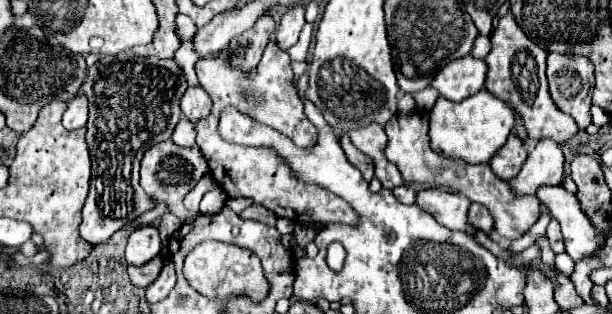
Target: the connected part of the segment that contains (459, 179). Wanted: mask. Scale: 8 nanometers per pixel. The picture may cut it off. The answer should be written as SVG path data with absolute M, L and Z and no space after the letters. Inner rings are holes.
M418 110L412 114L398 114L388 126L386 126L388 146L386 146L386 158L398 166L402 178L406 184L418 182L428 186L438 186L446 190L458 190L466 194L472 202L478 202L486 206L494 218L494 232L498 232L502 238L516 240L520 238L540 216L540 202L536 196L518 196L512 190L508 190L508 184L496 178L488 164L476 164L470 166L462 160L448 160L428 146L428 116L426 112Z

